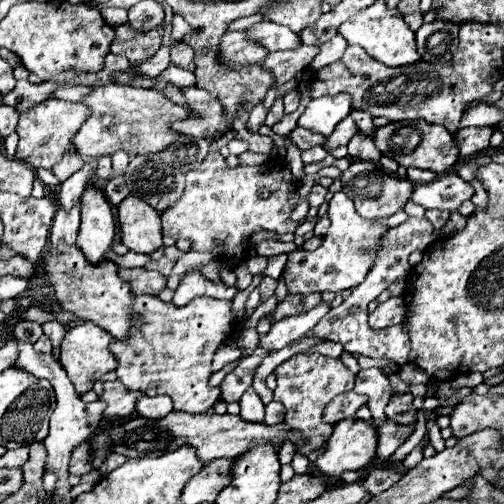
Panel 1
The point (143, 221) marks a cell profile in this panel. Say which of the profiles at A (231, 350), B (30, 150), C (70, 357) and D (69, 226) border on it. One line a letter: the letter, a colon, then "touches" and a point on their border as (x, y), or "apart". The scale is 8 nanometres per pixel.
A: apart
B: apart
C: apart
D: apart

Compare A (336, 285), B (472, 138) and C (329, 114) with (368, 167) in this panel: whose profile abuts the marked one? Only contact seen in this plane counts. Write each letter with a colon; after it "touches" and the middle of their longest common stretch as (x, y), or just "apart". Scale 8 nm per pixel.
A: touches (356, 210)
B: apart
C: apart

